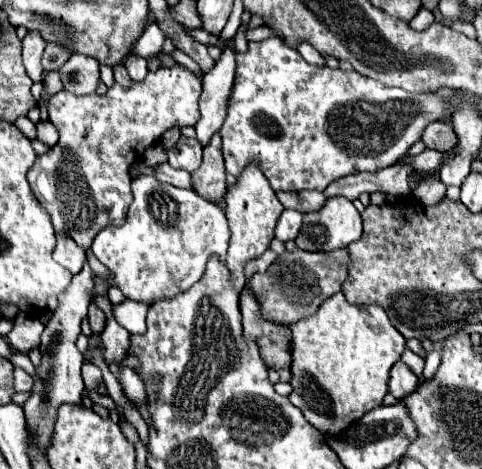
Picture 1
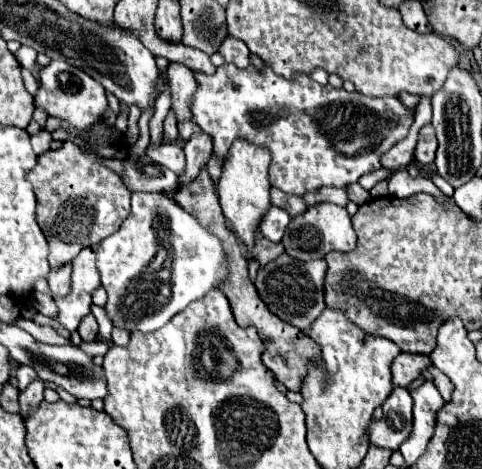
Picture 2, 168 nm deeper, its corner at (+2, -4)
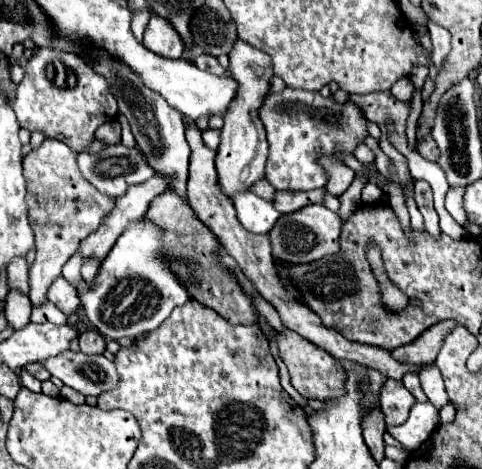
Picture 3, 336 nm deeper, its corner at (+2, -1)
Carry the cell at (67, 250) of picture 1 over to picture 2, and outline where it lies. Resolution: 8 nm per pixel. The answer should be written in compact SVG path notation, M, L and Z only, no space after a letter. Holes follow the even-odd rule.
M68 264L68 266L62 266L62 268L48 274L48 286L50 286L50 292L52 292L54 298L56 296L66 296L70 292L70 288L72 288L70 272L72 272L72 268Z

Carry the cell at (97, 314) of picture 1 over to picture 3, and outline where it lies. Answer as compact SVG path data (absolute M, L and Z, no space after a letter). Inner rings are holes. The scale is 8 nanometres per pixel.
M88 329L88 331L82 331L80 333L80 351L88 353L88 355L96 355L96 353L104 353L104 337L94 331L94 329Z

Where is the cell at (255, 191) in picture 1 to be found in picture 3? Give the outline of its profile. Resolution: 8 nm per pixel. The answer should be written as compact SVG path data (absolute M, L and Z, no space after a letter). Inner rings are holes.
M236 39L230 51L228 71L232 73L232 77L240 81L240 93L236 95L232 109L228 109L228 117L224 117L220 147L216 153L216 171L218 171L218 185L222 193L234 197L236 193L250 191L250 187L256 181L264 179L264 165L270 153L270 145L264 133L264 125L260 125L260 119L256 117L256 105L260 105L264 93L270 91L270 77L274 73L272 73L270 57L240 39Z

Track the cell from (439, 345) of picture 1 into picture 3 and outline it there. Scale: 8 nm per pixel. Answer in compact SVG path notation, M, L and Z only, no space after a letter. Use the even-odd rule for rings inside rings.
M416 401L410 411L408 421L396 427L388 427L388 431L402 447L416 451L432 435L432 431L438 425L440 425L440 411L434 407L434 403Z

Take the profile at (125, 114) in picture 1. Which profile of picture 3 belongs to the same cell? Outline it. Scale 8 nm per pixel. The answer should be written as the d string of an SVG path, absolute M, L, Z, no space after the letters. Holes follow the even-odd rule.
M46 139L36 151L30 151L24 157L24 177L28 185L28 217L30 225L36 235L36 261L30 267L30 301L32 305L38 305L40 301L46 301L46 291L52 285L52 281L62 273L62 265L78 251L78 245L88 233L96 231L100 221L114 209L116 197L100 193L90 181L84 179L80 173L80 167L76 163L76 153L70 149L64 149L64 143L54 143L54 139Z

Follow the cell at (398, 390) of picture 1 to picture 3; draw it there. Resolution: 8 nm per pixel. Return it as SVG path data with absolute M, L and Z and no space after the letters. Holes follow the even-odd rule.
M440 321L436 327L428 329L428 333L422 333L416 341L402 345L400 349L394 349L392 357L408 365L434 363L436 353L440 351L440 341L444 339L444 333L448 333L448 329L452 329L452 321Z

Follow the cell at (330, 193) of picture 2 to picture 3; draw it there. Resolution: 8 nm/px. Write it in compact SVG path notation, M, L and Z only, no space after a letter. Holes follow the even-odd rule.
M314 189L314 191L278 191L274 205L280 209L280 213L294 213L306 205L312 203L324 203L326 189Z

